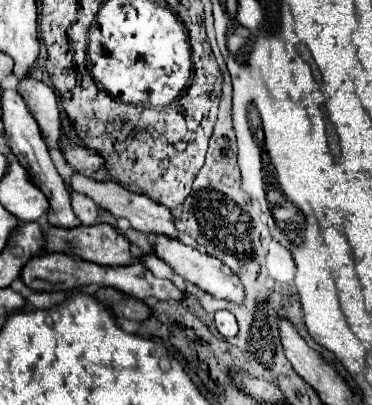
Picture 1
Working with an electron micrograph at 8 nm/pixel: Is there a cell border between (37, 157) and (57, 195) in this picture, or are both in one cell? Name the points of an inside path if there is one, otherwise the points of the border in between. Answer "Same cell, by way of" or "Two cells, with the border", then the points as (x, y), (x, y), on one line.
Same cell, by way of (50, 175)

